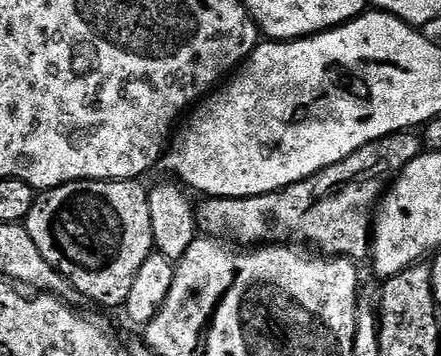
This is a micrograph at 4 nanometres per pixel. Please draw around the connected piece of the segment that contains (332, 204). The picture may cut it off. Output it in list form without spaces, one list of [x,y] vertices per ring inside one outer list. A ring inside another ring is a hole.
[[[411,130],[399,131],[393,135],[387,135],[382,137],[378,141],[370,141],[366,145],[362,145],[362,149],[358,149],[350,157],[346,157],[342,161],[338,161],[334,165],[330,165],[326,169],[322,169],[316,175],[311,175],[309,179],[303,179],[292,185],[292,189],[288,193],[281,193],[281,191],[276,191],[276,197],[268,197],[268,199],[263,199],[260,196],[260,201],[252,201],[252,203],[238,203],[234,205],[233,199],[214,199],[211,197],[205,198],[203,200],[204,204],[197,206],[195,208],[196,215],[196,226],[205,236],[211,237],[214,233],[222,233],[224,231],[224,225],[226,229],[234,231],[234,235],[240,237],[240,243],[243,239],[252,239],[258,245],[258,237],[280,237],[280,245],[288,245],[295,241],[297,244],[309,243],[310,246],[316,247],[315,249],[319,254],[325,257],[347,257],[353,261],[361,261],[360,259],[367,260],[369,258],[370,252],[372,250],[372,232],[374,230],[374,212],[382,198],[382,196],[387,192],[391,182],[396,178],[397,175],[403,171],[404,166],[410,161],[414,161],[422,153],[422,139],[419,134],[413,133]],[[226,213],[240,213],[240,219],[226,219]]]

